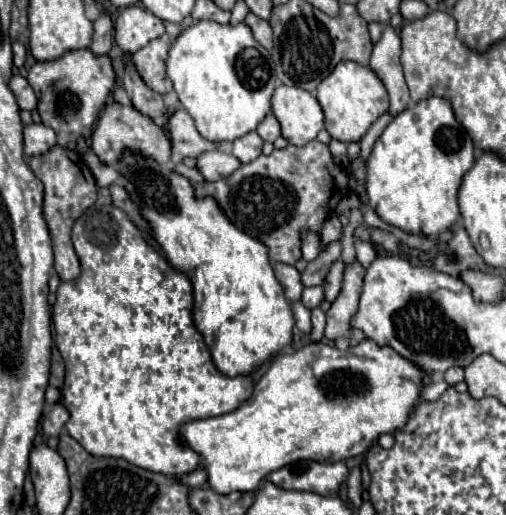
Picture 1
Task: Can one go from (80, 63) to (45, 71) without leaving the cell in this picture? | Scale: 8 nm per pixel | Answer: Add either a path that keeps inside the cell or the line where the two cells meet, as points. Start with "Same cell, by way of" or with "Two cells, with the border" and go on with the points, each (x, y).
Same cell, by way of (63, 71)

